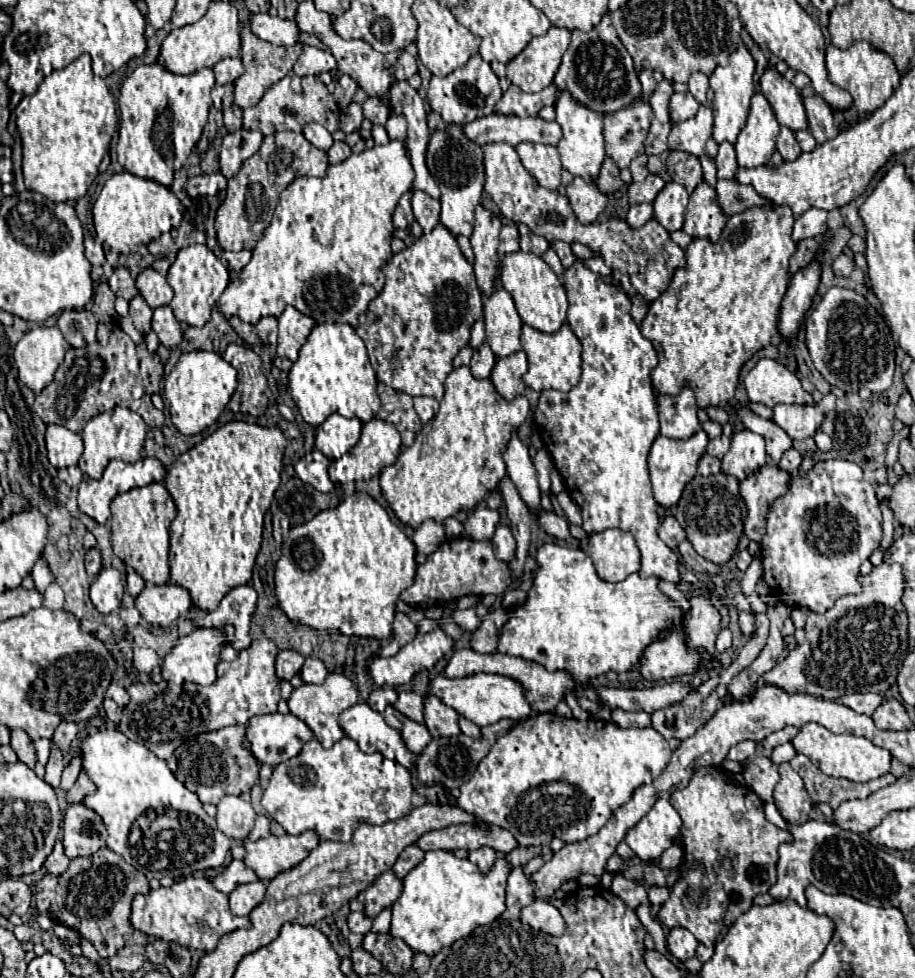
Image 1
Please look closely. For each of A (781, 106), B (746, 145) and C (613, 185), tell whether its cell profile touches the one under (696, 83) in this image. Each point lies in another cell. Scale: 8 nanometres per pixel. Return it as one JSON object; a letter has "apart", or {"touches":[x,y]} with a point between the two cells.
{"A":"apart","B":"apart","C":"apart"}

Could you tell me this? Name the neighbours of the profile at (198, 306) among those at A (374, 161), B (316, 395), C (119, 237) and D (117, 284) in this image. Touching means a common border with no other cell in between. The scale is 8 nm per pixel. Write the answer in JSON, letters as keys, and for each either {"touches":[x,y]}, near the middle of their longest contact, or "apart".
{"A":{"touches":[223,291]},"B":"apart","C":"apart","D":"apart"}

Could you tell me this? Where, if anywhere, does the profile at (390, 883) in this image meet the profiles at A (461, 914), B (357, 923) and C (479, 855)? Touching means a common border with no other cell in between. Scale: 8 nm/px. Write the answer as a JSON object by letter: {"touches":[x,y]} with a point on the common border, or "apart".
{"A":{"touches":[399,895]},"B":{"touches":[367,915]},"C":"apart"}

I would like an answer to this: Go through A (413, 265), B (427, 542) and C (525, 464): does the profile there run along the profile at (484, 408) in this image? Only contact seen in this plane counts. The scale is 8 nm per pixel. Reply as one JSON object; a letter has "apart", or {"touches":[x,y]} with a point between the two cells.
{"A":{"touches":[443,385]},"B":{"touches":[427,519]},"C":{"touches":[505,449]}}

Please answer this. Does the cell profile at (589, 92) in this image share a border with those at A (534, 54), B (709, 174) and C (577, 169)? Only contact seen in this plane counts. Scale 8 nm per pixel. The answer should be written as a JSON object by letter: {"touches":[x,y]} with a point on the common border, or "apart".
{"A":{"touches":[562,56]},"B":"apart","C":{"touches":[579,102]}}

